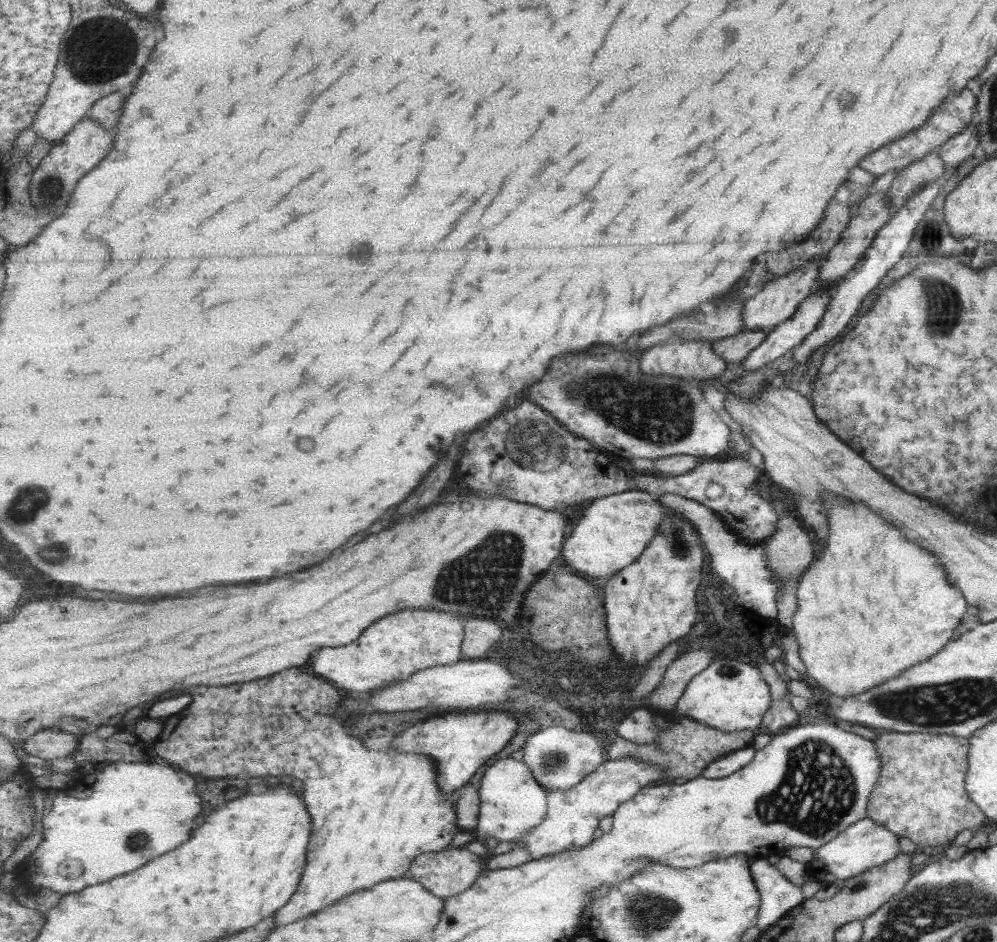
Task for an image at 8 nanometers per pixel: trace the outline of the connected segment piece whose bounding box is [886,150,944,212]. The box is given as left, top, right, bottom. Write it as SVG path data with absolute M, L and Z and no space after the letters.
M934 150L928 152L921 160L909 162L905 168L897 171L894 178L891 181L890 187L886 191L886 196L891 198L888 206L891 211L894 212L898 208L901 208L912 194L919 192L928 182L936 180L942 176L944 169L943 161L934 153Z

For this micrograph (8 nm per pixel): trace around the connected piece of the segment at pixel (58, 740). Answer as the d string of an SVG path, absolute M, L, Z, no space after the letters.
M41 730L24 742L24 751L44 760L73 756L81 744L81 736L67 730Z

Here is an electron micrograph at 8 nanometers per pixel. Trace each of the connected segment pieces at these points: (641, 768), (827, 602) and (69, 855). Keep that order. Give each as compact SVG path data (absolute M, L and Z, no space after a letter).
M629 756L618 760L609 759L597 771L589 774L586 779L583 779L583 781L573 786L573 788L569 790L549 790L547 817L545 817L545 820L539 826L536 826L527 836L523 837L522 840L517 840L523 842L525 845L506 853L494 856L489 855L486 857L486 866L491 870L513 868L539 860L540 858L551 857L557 853L587 846L600 833L598 820L605 818L605 816L614 816L619 807L624 805L624 802L635 798L641 789L663 782L665 782L665 772L663 772L663 768L659 768L659 765L651 765L639 758L631 758Z
M822 492L820 497L826 508L827 539L825 539L825 547L822 549L821 555L817 559L813 559L808 564L807 571L800 575L796 586L797 608L792 617L792 628L798 644L799 658L805 666L807 678L815 680L829 694L841 698L853 697L855 694L865 692L867 688L873 688L873 686L897 676L899 672L907 670L910 666L923 662L929 656L937 654L937 650L941 650L941 647L945 646L945 642L950 641L949 638L953 636L953 632L959 629L960 618L968 604L962 597L961 591L948 581L939 561L935 560L935 557L931 556L929 552L925 552L921 547L907 541L898 528L885 522L884 518L877 516L860 502L851 502L829 492Z
M131 759L118 760L105 766L104 769L99 768L93 776L84 776L79 780L78 784L74 784L69 788L59 789L54 798L53 805L47 807L47 811L43 814L43 841L31 853L31 858L27 858L23 862L23 868L27 868L27 870L16 870L15 874L19 874L19 876L25 879L39 881L42 888L50 888L51 890L60 892L62 895L67 895L87 889L88 886L100 885L101 883L112 881L113 878L123 876L123 874L129 874L129 872L141 868L141 866L145 866L149 860L153 860L157 856L163 856L163 854L179 848L183 842L187 842L191 838L191 832L193 832L197 814L201 816L201 812L203 812L203 806L201 806L203 804L203 798L197 794L197 782L195 782L195 778L189 776L187 772L179 772L179 770L179 768L164 762L145 764L143 762L133 762Z

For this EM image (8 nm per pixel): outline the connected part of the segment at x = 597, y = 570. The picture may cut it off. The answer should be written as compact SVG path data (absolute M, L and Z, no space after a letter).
M628 490L592 501L583 511L570 537L565 540L562 555L567 566L597 578L615 576L619 570L631 566L653 543L666 519L665 509L660 499L640 490Z

